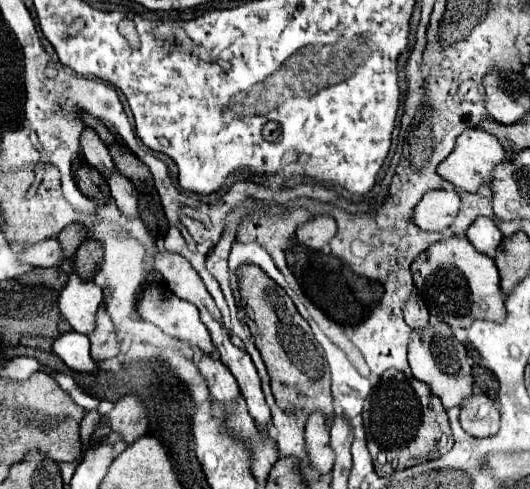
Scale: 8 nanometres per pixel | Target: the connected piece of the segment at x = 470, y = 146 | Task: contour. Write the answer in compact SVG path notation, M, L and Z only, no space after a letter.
M469 128L465 130L455 144L453 154L449 154L437 168L439 176L451 184L455 184L459 190L465 192L479 192L481 186L489 184L493 178L493 168L497 164L501 164L501 160L505 160L505 150L499 144L499 140L495 136L491 136L489 132L481 130L481 128Z

